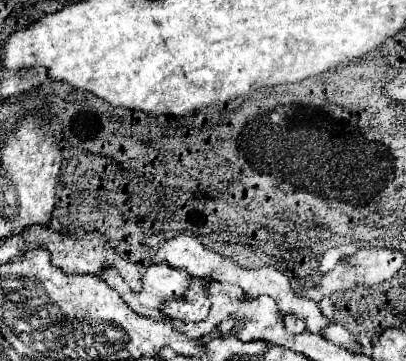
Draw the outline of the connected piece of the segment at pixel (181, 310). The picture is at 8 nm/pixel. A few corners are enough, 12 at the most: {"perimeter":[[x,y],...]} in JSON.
{"perimeter":[[195,278],[185,298],[165,302],[161,308],[183,322],[203,322],[209,300]]}

